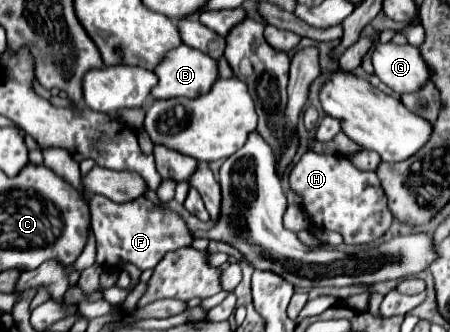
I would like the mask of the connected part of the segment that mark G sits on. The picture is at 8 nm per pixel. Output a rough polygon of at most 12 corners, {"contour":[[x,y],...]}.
{"contour":[[378,43],[376,77],[400,95],[430,81],[420,51]]}

